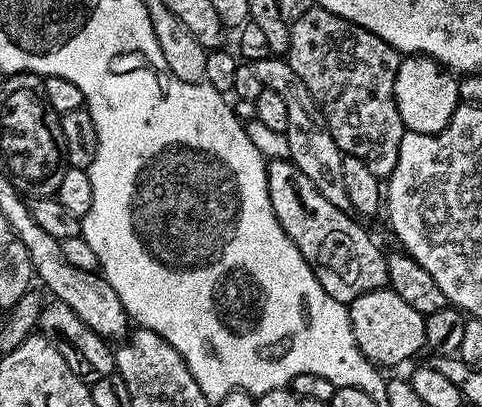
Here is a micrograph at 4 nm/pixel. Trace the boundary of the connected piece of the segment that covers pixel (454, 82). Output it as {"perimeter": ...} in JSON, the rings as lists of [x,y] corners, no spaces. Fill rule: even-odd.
{"perimeter":[[[408,55],[401,60],[395,76],[394,95],[405,130],[418,134],[444,130],[461,100],[459,80],[432,58],[419,55]]]}

